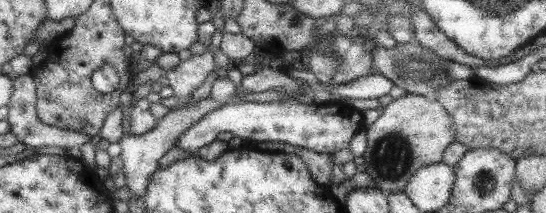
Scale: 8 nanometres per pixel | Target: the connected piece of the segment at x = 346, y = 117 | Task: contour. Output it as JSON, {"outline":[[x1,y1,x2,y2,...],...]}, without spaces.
{"outline":[[294,99,274,102,242,102,229,100,222,106,206,112,190,128,184,130,178,140,176,149,196,153,200,147,216,140,216,135,228,131,242,140,275,141,315,151,332,153,348,148,350,140,363,129,362,113,346,103,345,100,322,104,302,104]]}

